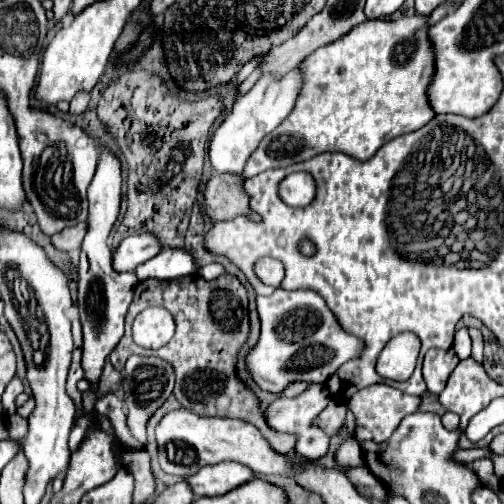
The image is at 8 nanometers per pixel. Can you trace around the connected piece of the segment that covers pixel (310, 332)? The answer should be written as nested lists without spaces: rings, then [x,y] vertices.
[[[274,290],[272,296],[256,296],[260,316],[260,338],[246,354],[246,368],[260,390],[282,396],[292,382],[324,382],[346,360],[352,360],[362,350],[356,336],[346,334],[324,298],[312,290]]]

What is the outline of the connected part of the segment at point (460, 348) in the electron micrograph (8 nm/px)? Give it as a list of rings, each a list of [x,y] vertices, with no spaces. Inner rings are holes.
[[[460,328],[454,336],[454,346],[456,352],[458,352],[458,358],[468,358],[470,356],[470,336],[468,336],[468,330],[466,328]]]

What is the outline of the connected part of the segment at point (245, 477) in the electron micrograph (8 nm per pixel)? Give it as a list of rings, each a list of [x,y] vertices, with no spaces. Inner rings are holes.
[[[220,462],[184,478],[196,496],[220,496],[252,480],[252,470],[236,462]]]

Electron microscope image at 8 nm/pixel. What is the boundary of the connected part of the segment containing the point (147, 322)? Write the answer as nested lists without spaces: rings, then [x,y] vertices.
[[[164,308],[142,310],[132,326],[134,342],[142,348],[162,348],[174,336],[174,320]]]

